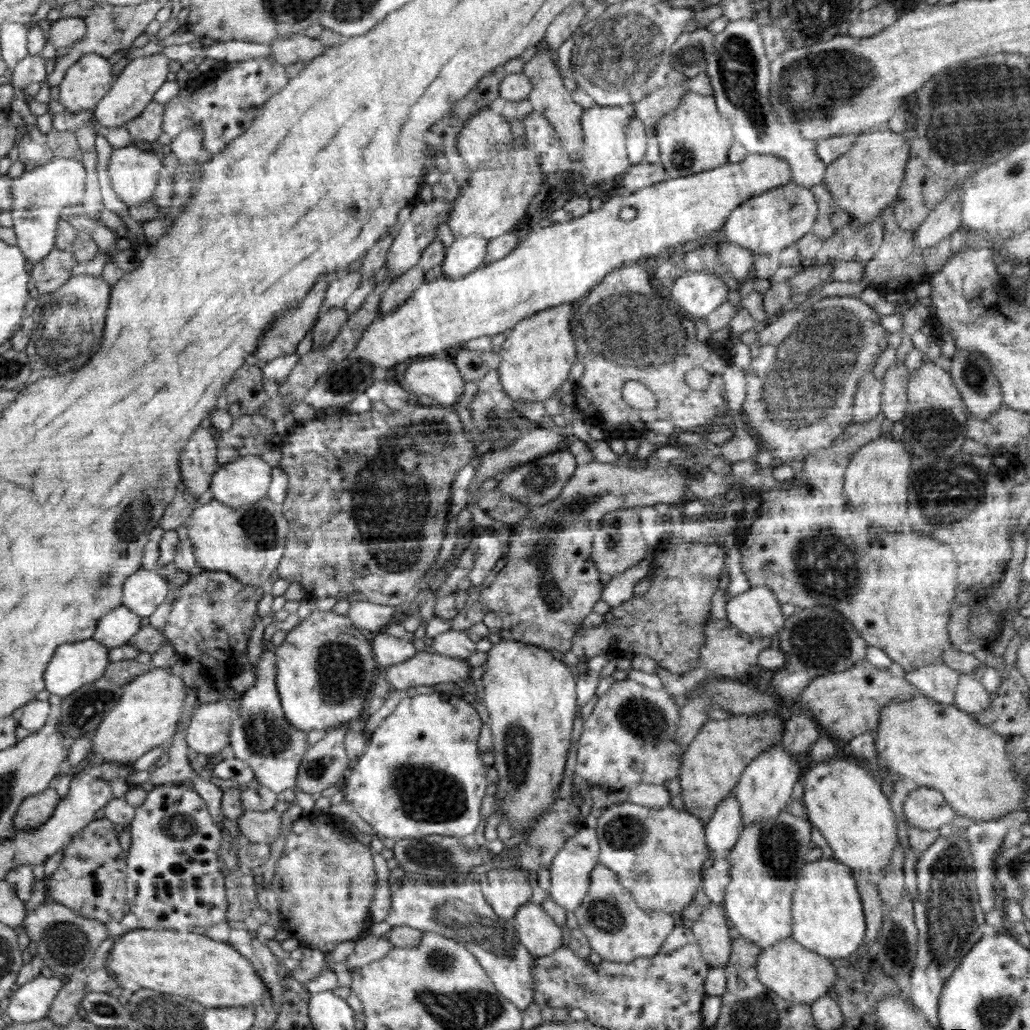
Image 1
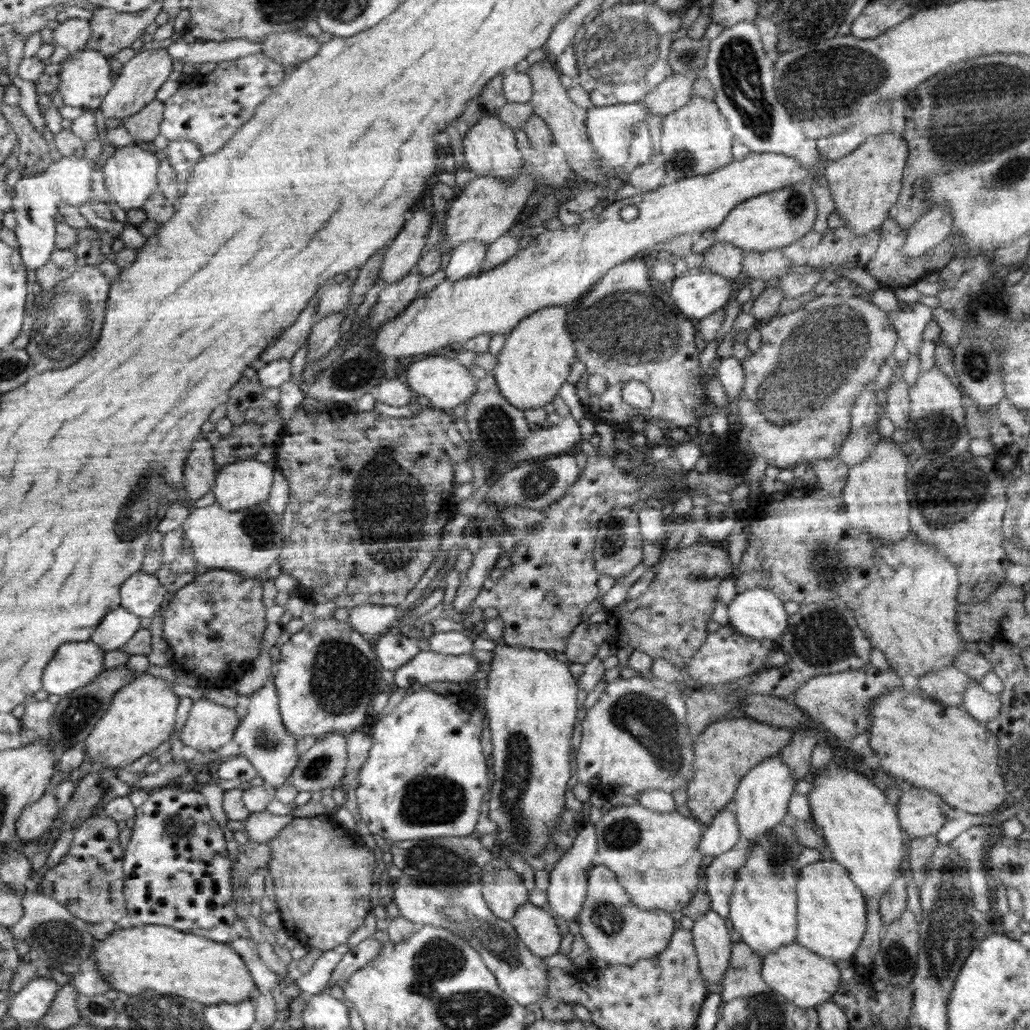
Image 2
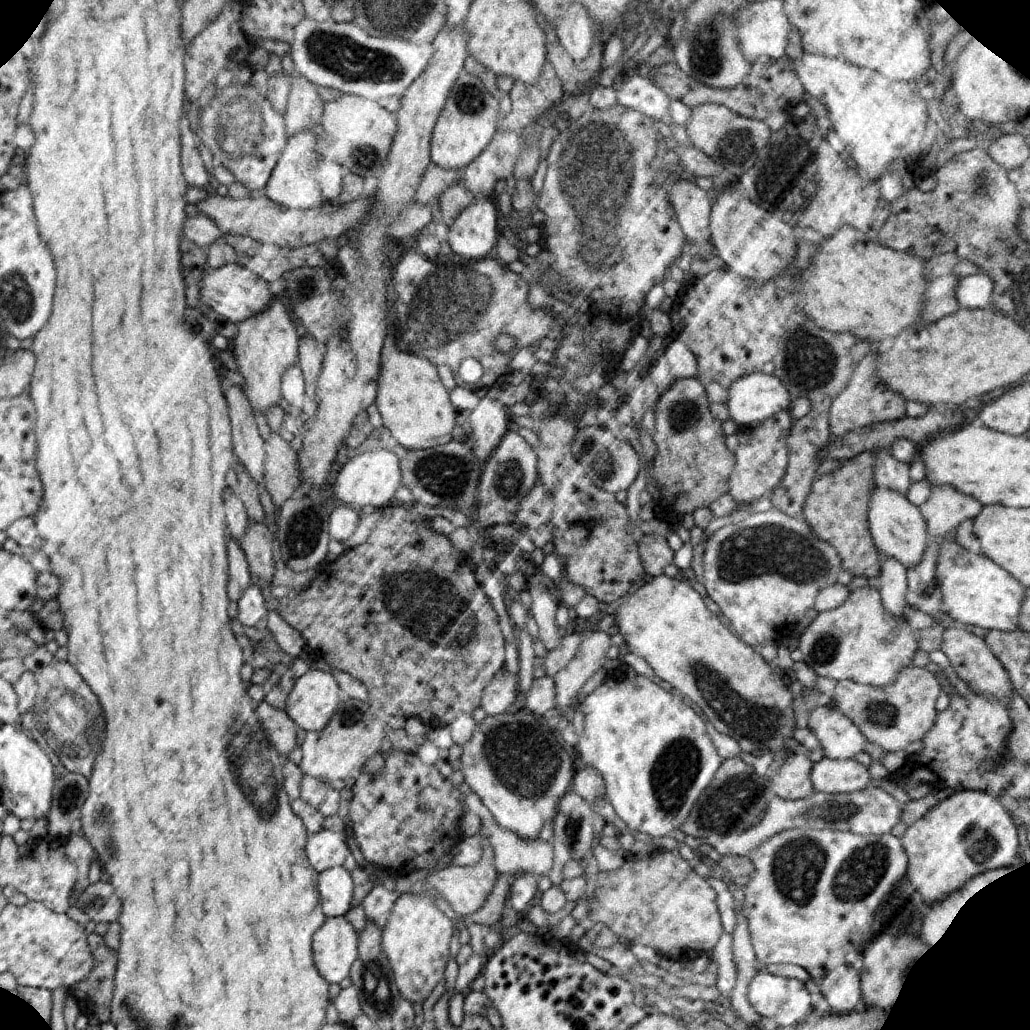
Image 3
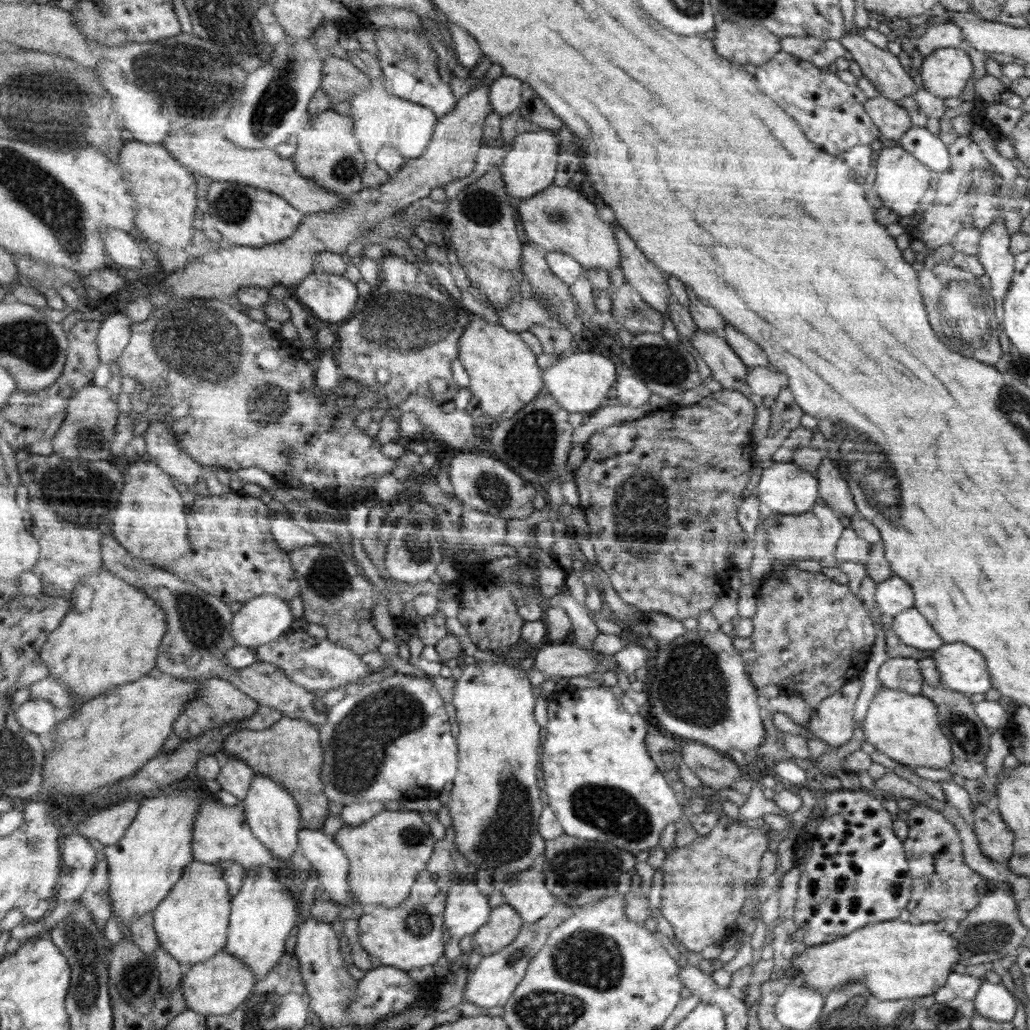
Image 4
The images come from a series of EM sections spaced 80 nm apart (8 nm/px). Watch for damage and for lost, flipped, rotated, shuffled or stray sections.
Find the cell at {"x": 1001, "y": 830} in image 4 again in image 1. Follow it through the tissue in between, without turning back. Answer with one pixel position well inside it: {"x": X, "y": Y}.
{"x": 34, "y": 813}

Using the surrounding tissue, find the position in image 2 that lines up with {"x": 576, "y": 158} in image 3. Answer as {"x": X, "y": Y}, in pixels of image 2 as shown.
{"x": 823, "y": 324}

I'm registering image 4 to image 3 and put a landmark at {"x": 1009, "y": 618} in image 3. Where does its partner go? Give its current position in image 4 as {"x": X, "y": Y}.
{"x": 263, "y": 953}

